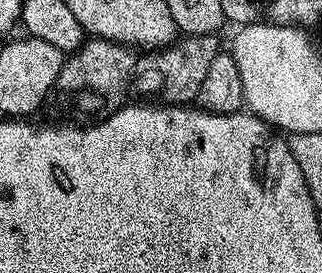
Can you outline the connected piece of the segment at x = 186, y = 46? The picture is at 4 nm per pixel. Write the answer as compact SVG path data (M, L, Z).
M182 36L173 44L139 53L130 73L129 89L134 89L142 100L177 103L181 94L186 94L189 90L190 93L195 91L202 82L210 67L210 59L220 50L216 39L214 36Z

